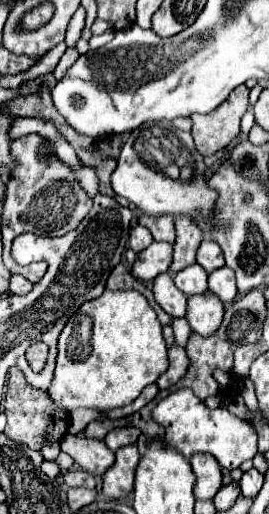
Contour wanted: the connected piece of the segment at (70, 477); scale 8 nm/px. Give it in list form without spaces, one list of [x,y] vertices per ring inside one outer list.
[[[66,471],[64,473],[64,483],[68,487],[88,487],[88,489],[94,489],[94,477],[86,471]]]

